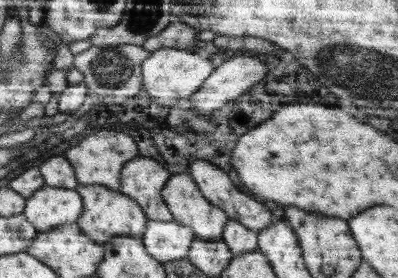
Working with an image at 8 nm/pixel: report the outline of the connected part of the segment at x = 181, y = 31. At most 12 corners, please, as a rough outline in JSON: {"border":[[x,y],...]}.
{"border":[[175,22],[147,38],[142,48],[189,50],[199,40],[193,26]]}

